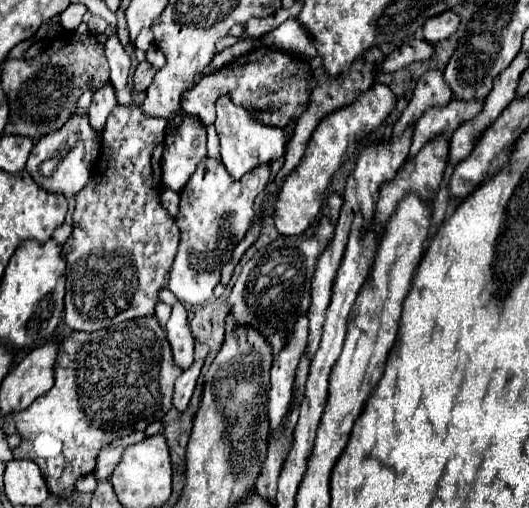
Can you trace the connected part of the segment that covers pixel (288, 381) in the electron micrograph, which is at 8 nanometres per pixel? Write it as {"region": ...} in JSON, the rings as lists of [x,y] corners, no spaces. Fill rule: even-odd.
{"region":[[[305,314],[299,316],[285,350],[281,350],[281,354],[277,354],[273,360],[271,390],[269,390],[271,432],[281,428],[281,424],[289,412],[289,406],[293,402],[295,370],[297,370],[299,358],[303,356],[305,346],[307,346],[307,326],[309,326],[309,318]]]}

